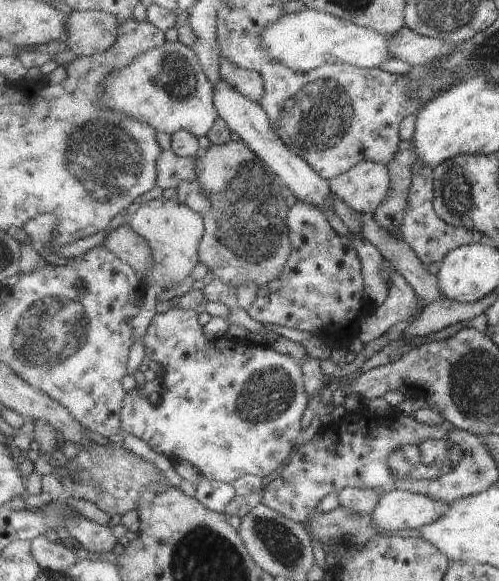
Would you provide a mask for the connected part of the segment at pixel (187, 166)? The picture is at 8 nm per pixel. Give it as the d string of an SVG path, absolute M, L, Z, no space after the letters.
M164 151L158 160L158 185L163 189L178 188L183 183L198 181L197 157L183 158L177 156L175 151Z

